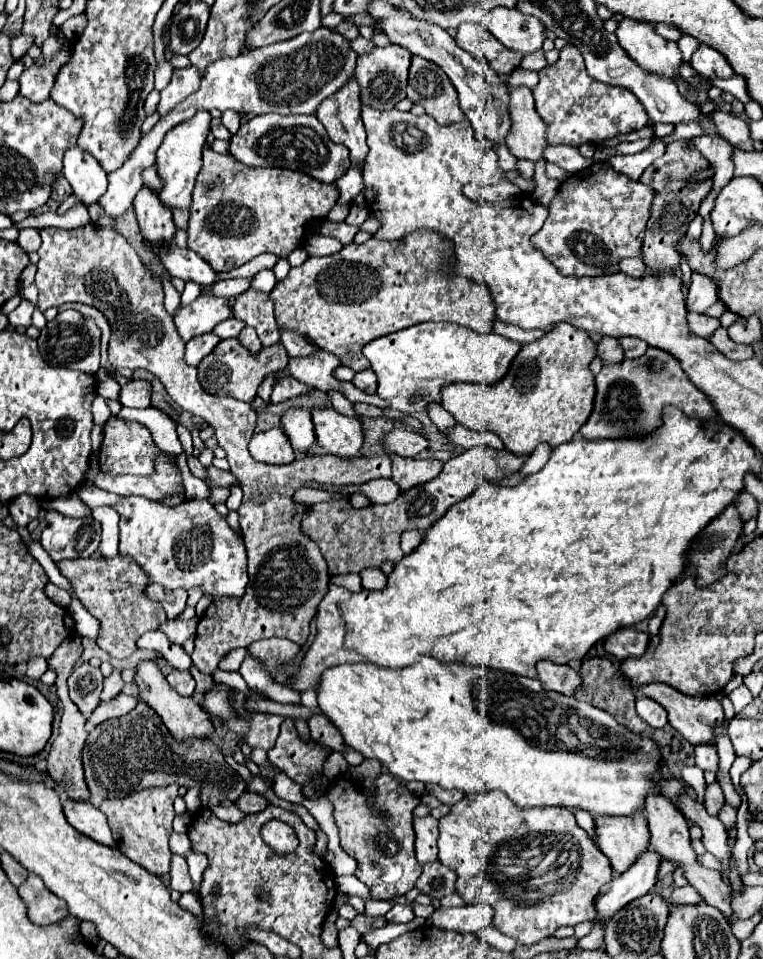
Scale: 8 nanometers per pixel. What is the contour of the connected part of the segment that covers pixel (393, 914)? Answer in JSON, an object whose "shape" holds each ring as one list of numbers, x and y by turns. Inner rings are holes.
{"shape":[[394,905,388,913,386,913,386,921,388,923,408,923,414,919,414,909,408,905]]}

